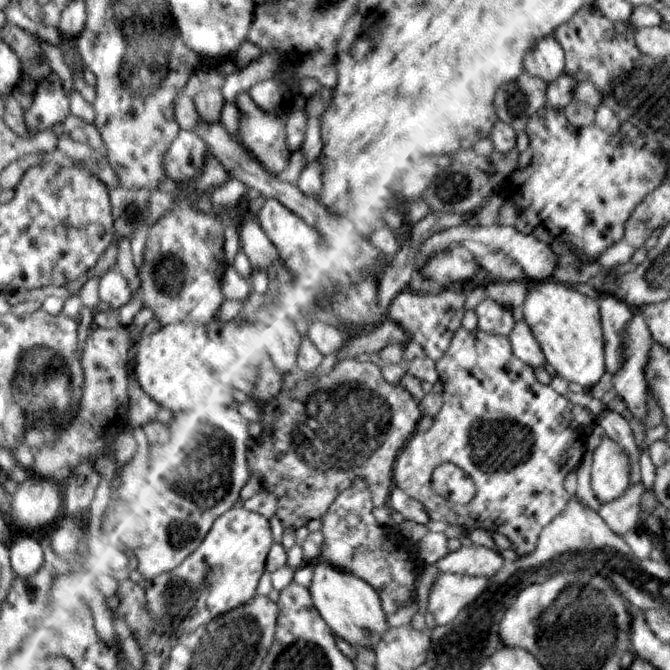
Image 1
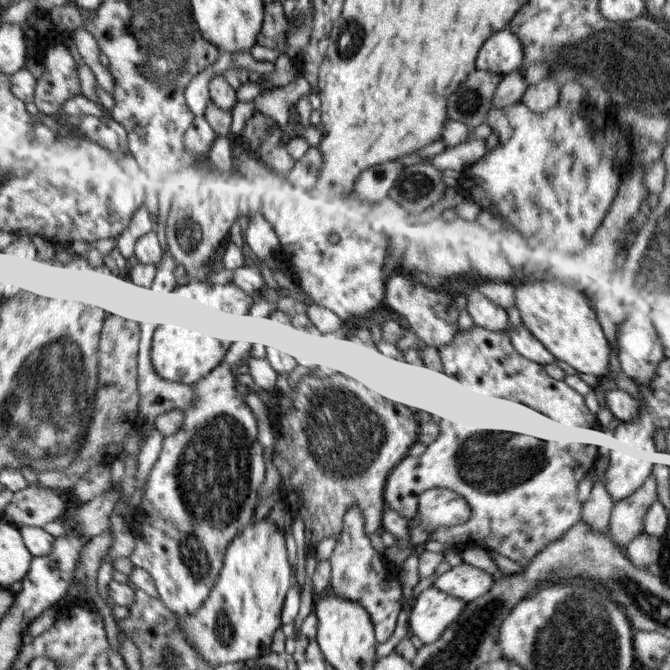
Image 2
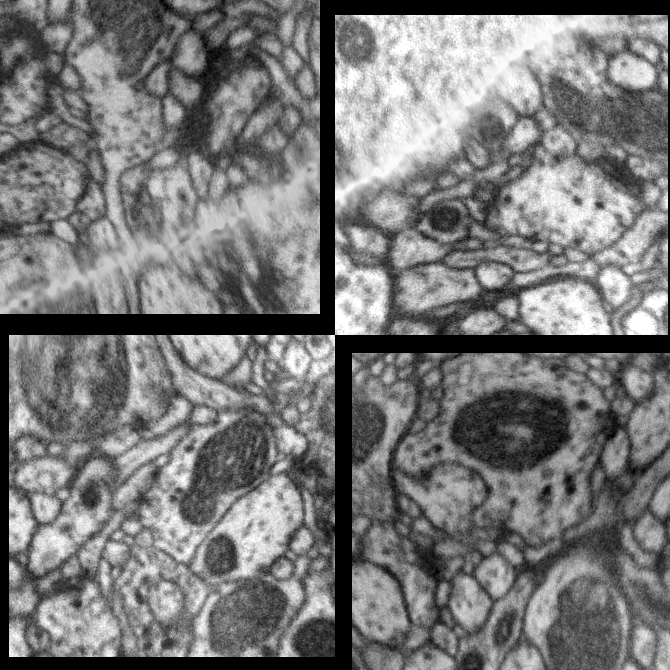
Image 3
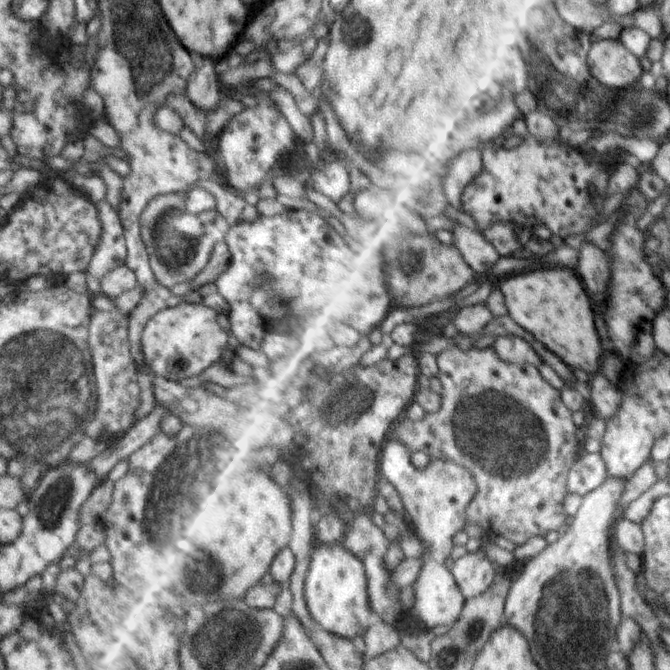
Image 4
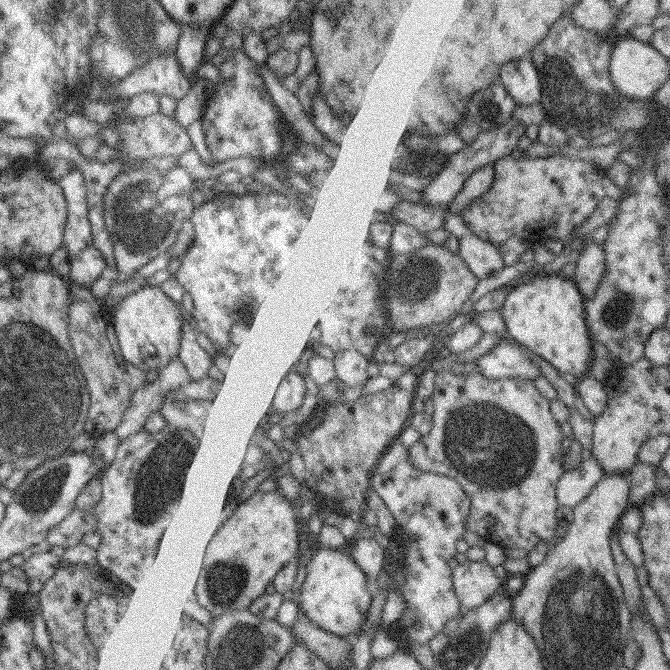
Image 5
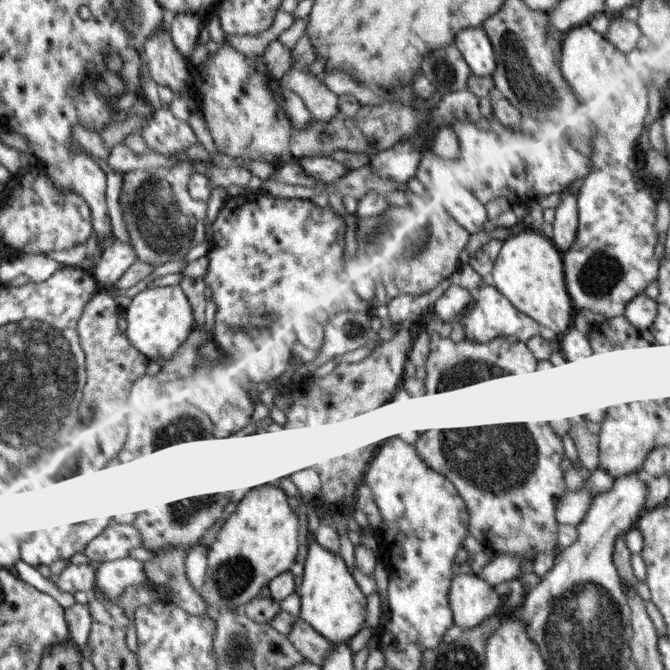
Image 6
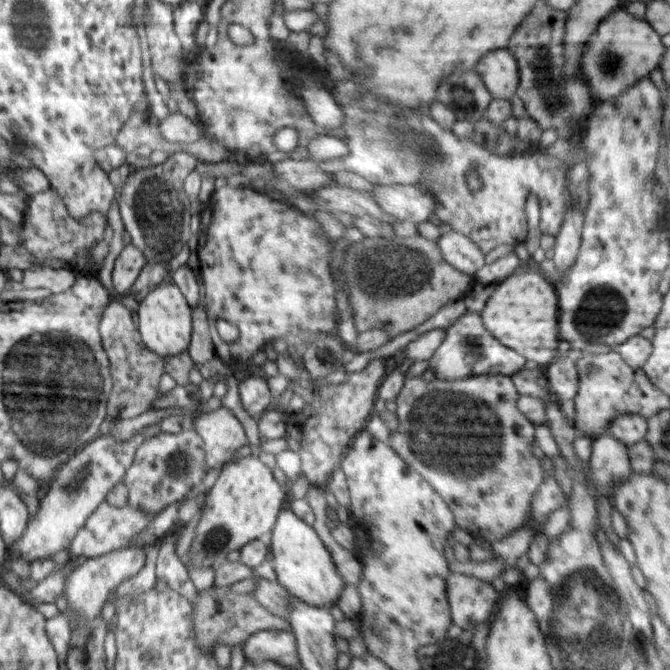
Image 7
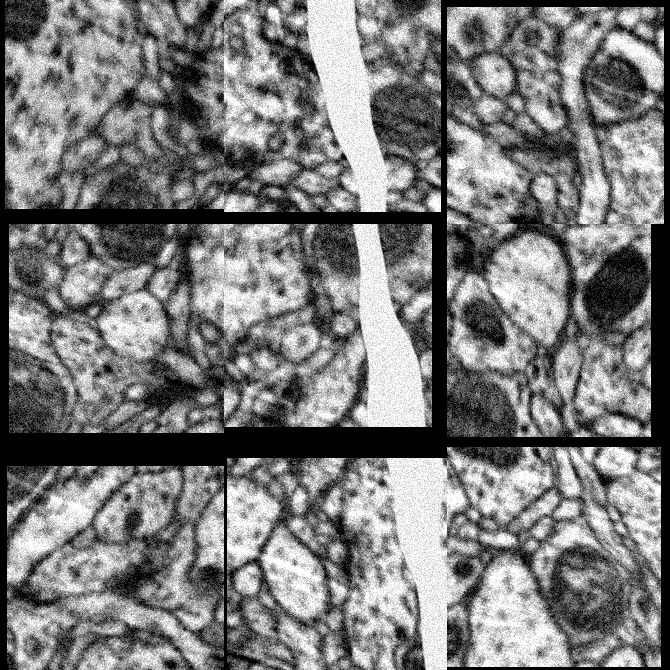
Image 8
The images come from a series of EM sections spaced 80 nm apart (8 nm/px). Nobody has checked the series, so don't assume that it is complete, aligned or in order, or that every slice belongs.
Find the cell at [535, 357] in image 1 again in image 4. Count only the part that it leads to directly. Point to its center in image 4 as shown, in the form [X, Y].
[509, 349]

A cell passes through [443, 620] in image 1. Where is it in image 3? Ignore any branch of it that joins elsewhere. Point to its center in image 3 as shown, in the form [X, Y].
[470, 607]

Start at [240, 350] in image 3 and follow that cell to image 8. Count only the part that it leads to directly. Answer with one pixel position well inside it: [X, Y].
[134, 325]

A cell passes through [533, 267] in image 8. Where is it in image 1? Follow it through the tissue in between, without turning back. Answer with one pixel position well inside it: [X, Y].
[568, 326]

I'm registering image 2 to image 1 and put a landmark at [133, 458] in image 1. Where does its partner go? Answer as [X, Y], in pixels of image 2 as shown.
[146, 451]

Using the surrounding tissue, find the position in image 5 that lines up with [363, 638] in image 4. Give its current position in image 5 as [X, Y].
[368, 641]

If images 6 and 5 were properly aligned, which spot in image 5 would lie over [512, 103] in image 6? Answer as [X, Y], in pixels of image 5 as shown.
[550, 126]

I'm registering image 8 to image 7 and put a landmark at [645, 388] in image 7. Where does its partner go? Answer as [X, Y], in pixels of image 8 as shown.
[643, 392]

